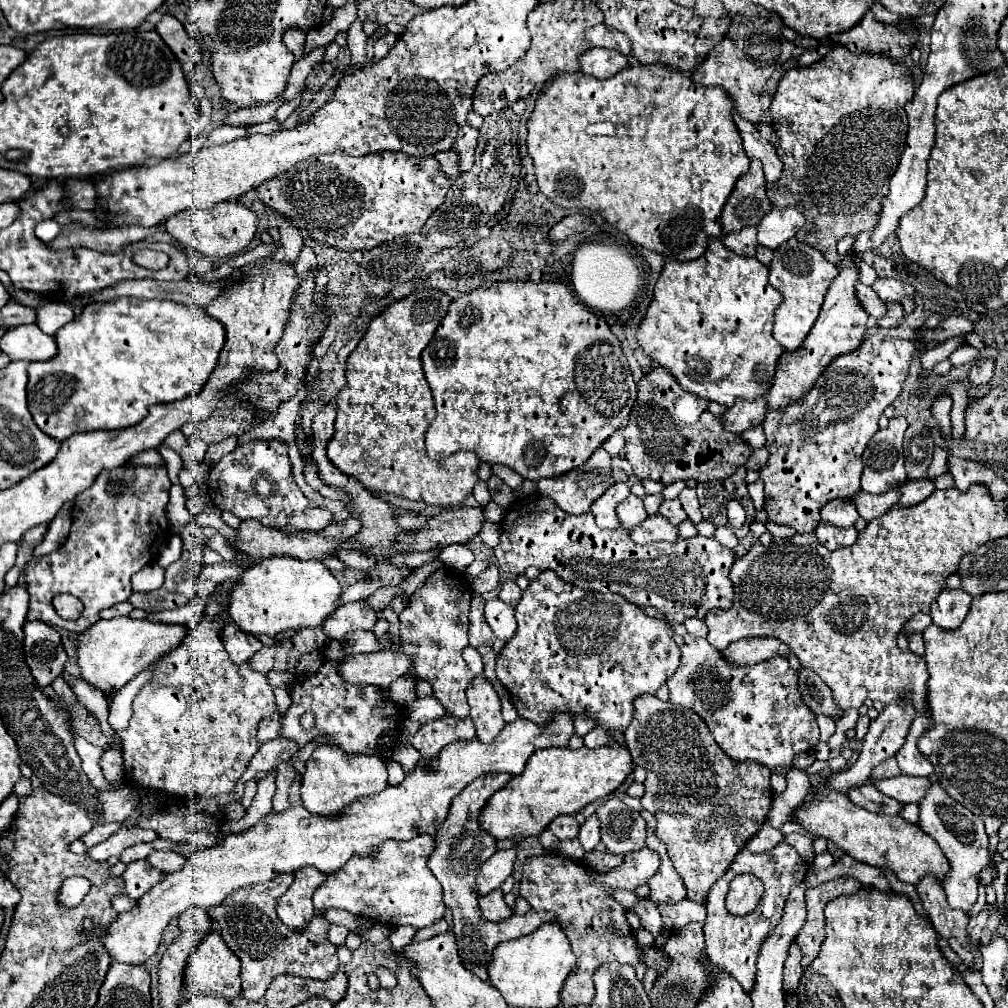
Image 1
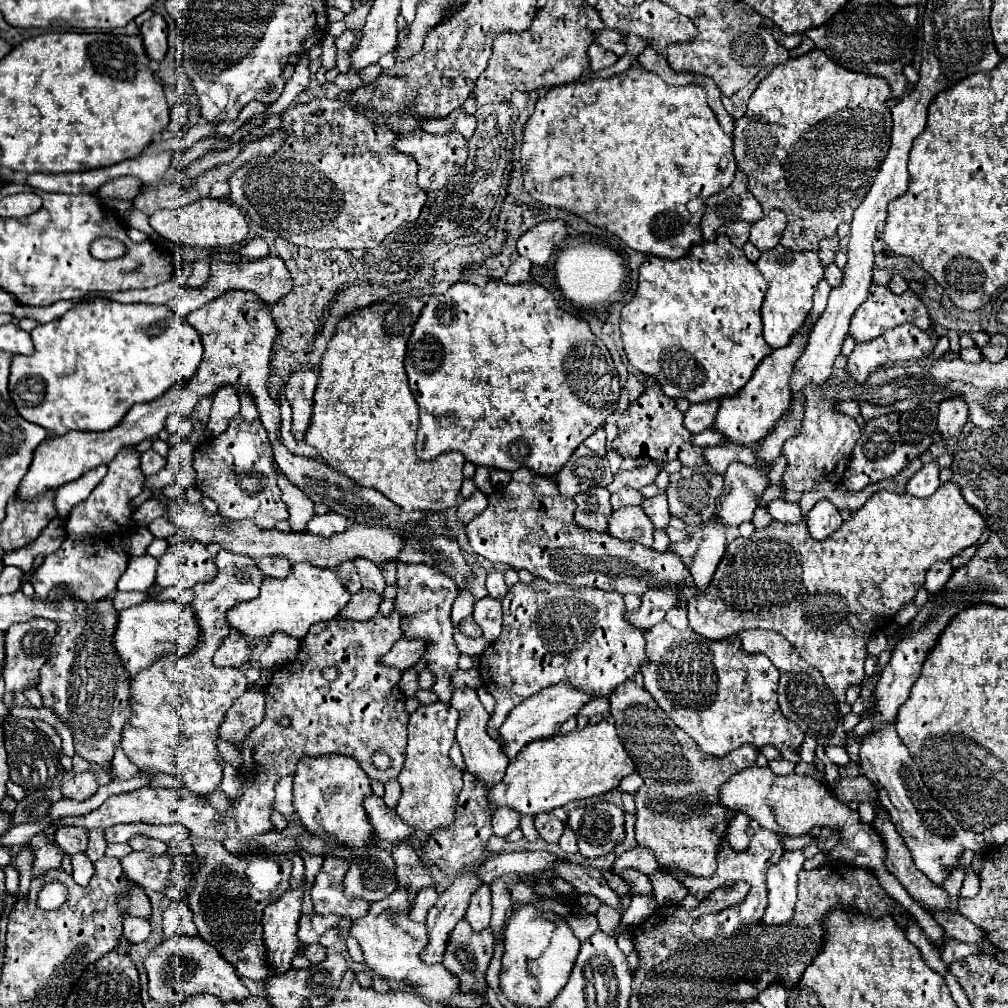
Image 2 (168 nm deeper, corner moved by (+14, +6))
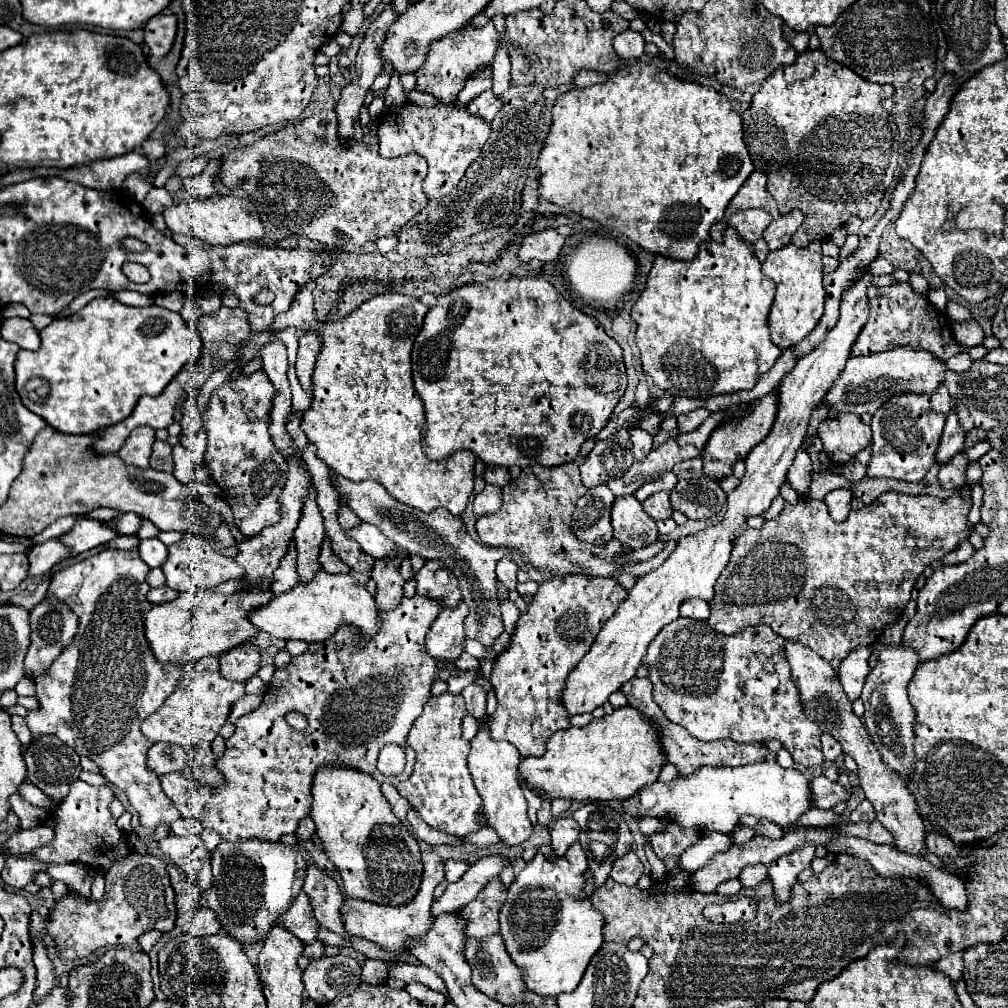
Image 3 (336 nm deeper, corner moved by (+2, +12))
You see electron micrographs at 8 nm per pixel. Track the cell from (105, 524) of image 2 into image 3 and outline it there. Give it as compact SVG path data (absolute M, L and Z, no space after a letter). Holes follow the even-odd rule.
M140 426L128 436L128 440L120 448L118 456L126 464L132 464L136 468L150 468L148 460L150 460L150 454L152 454L154 440L156 440L154 438L154 430L148 428L148 426Z

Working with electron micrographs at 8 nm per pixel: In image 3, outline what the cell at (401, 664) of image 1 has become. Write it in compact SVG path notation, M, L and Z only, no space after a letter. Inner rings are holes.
M462 602L460 608L444 608L434 624L430 626L430 632L426 634L426 652L434 658L442 660L456 660L464 650L464 618L468 614L466 604Z

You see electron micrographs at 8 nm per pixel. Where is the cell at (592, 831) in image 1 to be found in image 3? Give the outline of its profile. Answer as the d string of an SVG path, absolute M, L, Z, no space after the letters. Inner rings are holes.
M574 842L568 852L558 860L546 860L542 854L536 854L534 860L526 864L526 868L516 876L512 886L508 888L508 898L500 910L500 934L506 942L506 950L510 958L524 970L526 986L538 996L558 996L562 992L572 992L594 956L594 952L602 944L602 916L592 908L590 898L576 896L580 886L584 886L582 872L588 868L584 850L580 842Z

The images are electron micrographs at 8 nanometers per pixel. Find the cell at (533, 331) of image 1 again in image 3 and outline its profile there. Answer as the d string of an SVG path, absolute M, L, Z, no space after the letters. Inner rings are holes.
M496 278L482 282L472 282L460 288L454 288L448 292L448 296L442 296L426 314L420 334L416 336L414 348L412 348L412 378L414 388L424 400L426 408L426 436L424 436L424 452L430 460L444 460L452 452L458 450L472 450L484 464L498 464L498 466L560 466L566 462L572 462L578 458L582 444L596 436L606 420L610 418L614 406L620 402L620 398L626 392L626 368L622 362L622 350L614 338L610 338L602 326L574 308L568 300L562 298L562 294L542 278Z

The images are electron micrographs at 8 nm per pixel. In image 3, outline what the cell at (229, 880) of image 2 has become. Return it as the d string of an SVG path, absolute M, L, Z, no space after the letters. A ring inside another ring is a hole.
M244 840L240 844L220 842L212 852L212 886L202 894L204 904L214 910L222 930L240 944L262 942L268 928L290 908L302 890L306 862L292 846L268 840Z

